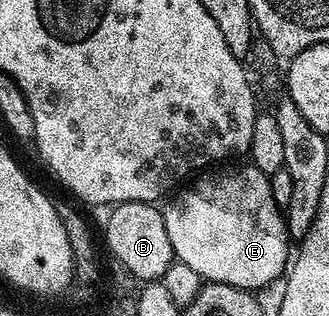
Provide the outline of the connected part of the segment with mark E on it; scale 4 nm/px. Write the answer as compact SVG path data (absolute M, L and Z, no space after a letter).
M244 164L240 170L231 170L228 174L206 174L199 176L204 178L196 177L187 184L192 186L184 185L166 203L168 206L162 207L165 233L169 236L175 258L189 264L189 268L193 268L207 282L220 282L252 292L269 284L269 280L284 277L289 266L289 235L284 211L273 200L270 177L250 164Z

